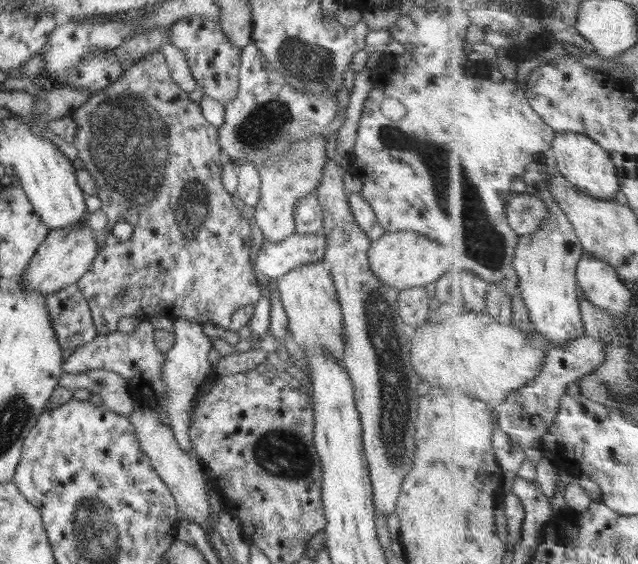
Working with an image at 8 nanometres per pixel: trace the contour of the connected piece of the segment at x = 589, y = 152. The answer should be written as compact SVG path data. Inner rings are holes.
M558 132L551 152L558 161L559 169L570 182L582 191L598 199L616 200L620 193L621 181L618 167L610 153L592 136L574 132Z

